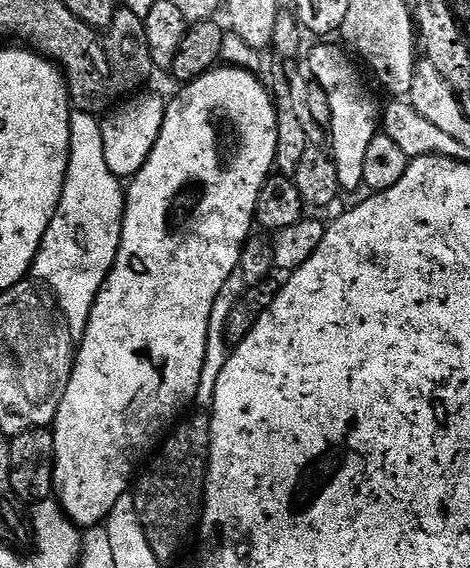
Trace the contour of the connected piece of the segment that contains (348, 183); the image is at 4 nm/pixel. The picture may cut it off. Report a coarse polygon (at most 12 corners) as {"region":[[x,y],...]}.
{"region":[[315,46],[307,73],[331,103],[331,152],[347,194],[366,184],[383,121],[358,62]]}

